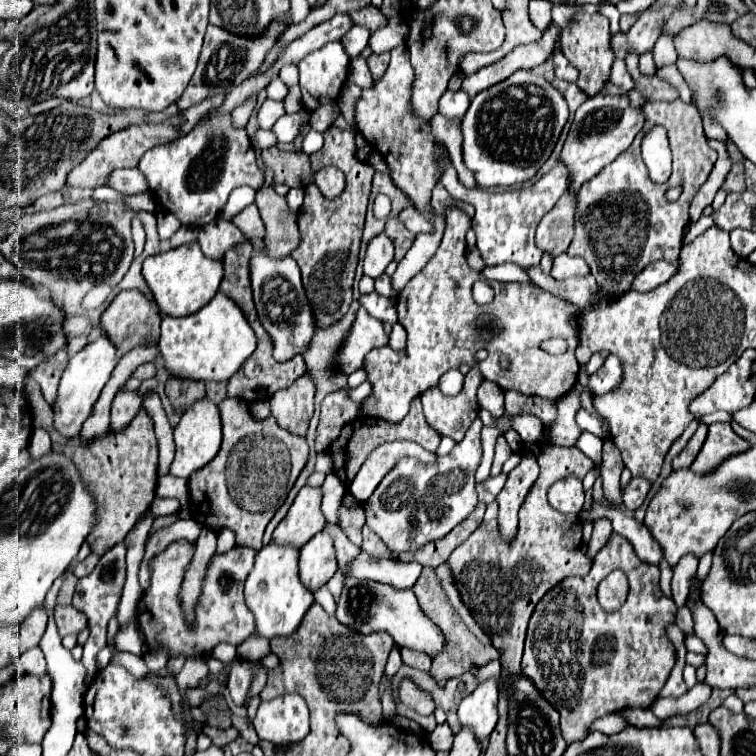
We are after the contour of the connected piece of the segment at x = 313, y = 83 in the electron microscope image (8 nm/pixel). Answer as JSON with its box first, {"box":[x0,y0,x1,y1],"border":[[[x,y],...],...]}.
{"box":[298,42,350,112],"border":[[[330,42],[298,62],[302,102],[308,112],[338,100],[348,78],[348,66],[350,56],[340,42]]]}

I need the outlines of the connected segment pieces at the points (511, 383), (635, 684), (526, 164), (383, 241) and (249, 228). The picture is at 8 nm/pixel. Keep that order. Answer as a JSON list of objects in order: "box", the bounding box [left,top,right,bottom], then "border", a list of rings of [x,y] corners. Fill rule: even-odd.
[{"box":[364,206,580,422],"border":[[[446,206],[446,230],[444,230],[444,238],[442,238],[440,248],[428,260],[428,264],[408,282],[408,286],[400,292],[400,296],[396,300],[398,322],[402,322],[402,326],[408,332],[406,354],[396,356],[396,352],[392,352],[390,348],[382,348],[382,350],[376,348],[366,356],[364,368],[368,372],[368,380],[374,386],[372,394],[366,398],[366,410],[370,416],[384,418],[388,422],[390,420],[400,422],[404,418],[404,414],[408,412],[408,404],[412,398],[420,396],[428,388],[434,388],[438,384],[438,378],[444,372],[448,372],[452,368],[460,368],[462,364],[468,364],[470,368],[478,366],[486,380],[496,382],[504,390],[518,390],[520,394],[526,394],[526,396],[544,396],[548,400],[556,400],[556,398],[564,396],[574,386],[576,376],[578,376],[578,360],[574,356],[574,350],[578,346],[580,310],[566,300],[550,296],[542,288],[534,288],[532,284],[498,282],[498,280],[494,280],[494,286],[492,286],[496,292],[494,302],[486,304],[486,306],[478,306],[474,302],[470,286],[472,286],[472,282],[482,280],[482,274],[472,272],[466,264],[466,240],[464,240],[464,236],[470,230],[470,226],[472,226],[472,220],[464,210],[460,210],[458,206]],[[556,336],[562,336],[564,340],[568,340],[570,346],[564,354],[552,356],[552,354],[544,352],[540,348],[540,344],[544,340],[550,340]],[[480,348],[488,350],[488,358],[482,362],[476,360],[476,352]],[[502,356],[506,356],[510,360],[508,370],[502,370],[502,366],[500,366]]]},{"box":[522,532,676,744],"border":[[[612,532],[608,542],[594,558],[592,570],[584,578],[570,576],[562,580],[538,602],[526,634],[522,670],[532,678],[538,690],[560,710],[560,728],[568,744],[586,738],[586,734],[590,732],[590,724],[610,712],[618,712],[622,708],[650,708],[652,702],[658,698],[662,686],[666,684],[676,662],[676,650],[666,636],[666,624],[674,622],[676,604],[662,594],[658,582],[660,568],[644,564],[632,550],[630,542],[624,536]],[[612,570],[622,570],[628,576],[630,596],[620,610],[604,612],[596,600],[596,588],[598,582],[604,580]]]},{"box":[462,70,568,188],"border":[[[518,70],[472,98],[462,118],[464,164],[474,172],[480,188],[522,184],[548,160],[566,120],[568,104],[564,96],[542,76]]]},{"box":[364,232,394,278],"border":[[[380,232],[368,242],[368,250],[364,256],[364,274],[378,278],[392,258],[394,258],[394,244],[384,232]]]},{"box":[232,204,264,250],"border":[[[256,204],[246,206],[240,214],[236,214],[232,218],[232,222],[248,236],[254,240],[254,248],[260,250],[262,248],[262,238],[264,238],[264,226],[262,226],[262,218],[258,212]]]}]

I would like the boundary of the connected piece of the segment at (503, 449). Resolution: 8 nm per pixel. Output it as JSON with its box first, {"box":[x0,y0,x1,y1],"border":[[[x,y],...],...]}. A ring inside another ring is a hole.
{"box":[491,435,512,476],"border":[[[504,435],[498,437],[495,445],[495,454],[491,468],[491,476],[497,476],[502,472],[504,462],[512,456],[512,450],[508,448]]]}

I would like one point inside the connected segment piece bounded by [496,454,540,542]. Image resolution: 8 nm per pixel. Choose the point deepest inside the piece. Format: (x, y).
(520, 481)

